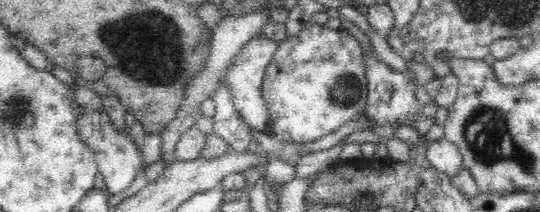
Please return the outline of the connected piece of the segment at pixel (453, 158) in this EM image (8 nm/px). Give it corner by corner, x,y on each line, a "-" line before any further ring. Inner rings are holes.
446,137
436,142
427,142
424,157
428,159
430,167
446,174
450,178
458,176
462,168
461,152

